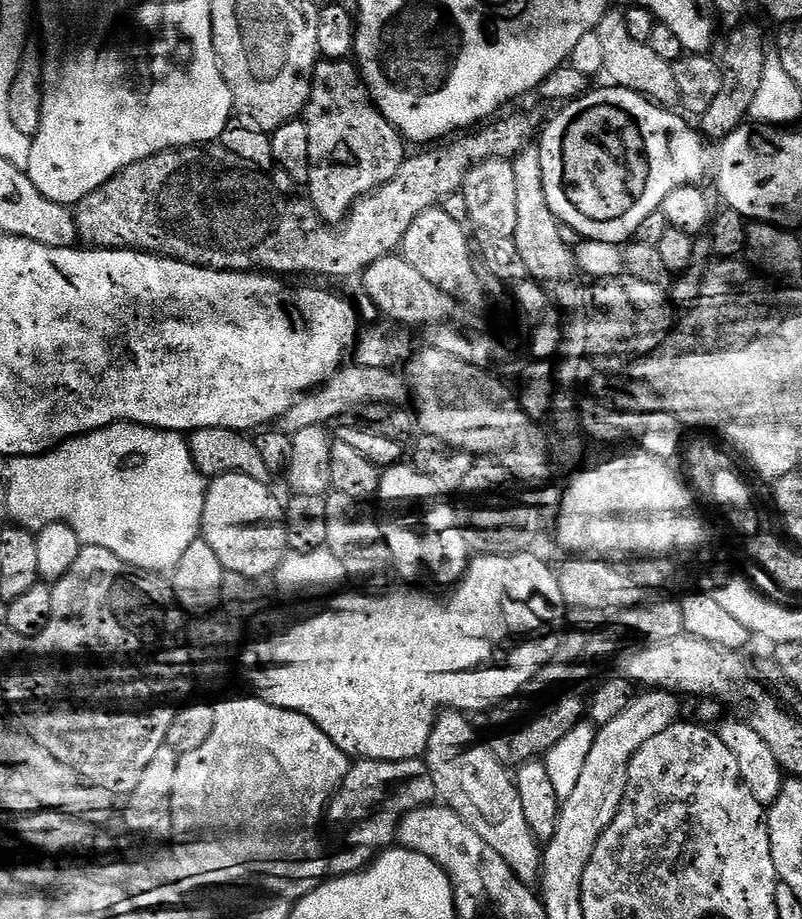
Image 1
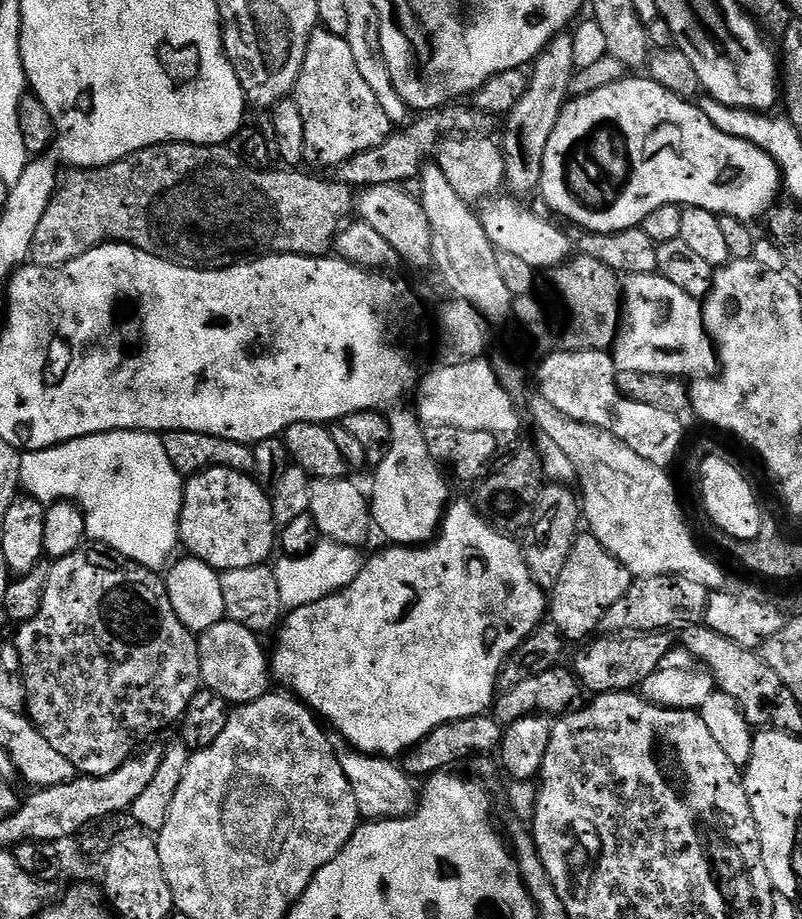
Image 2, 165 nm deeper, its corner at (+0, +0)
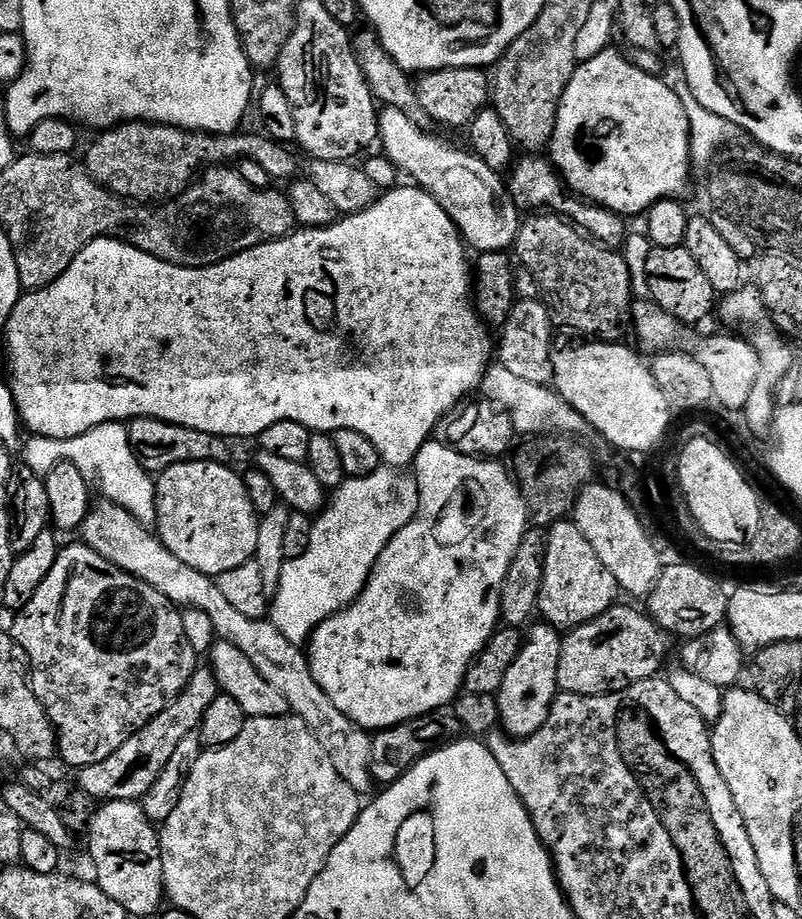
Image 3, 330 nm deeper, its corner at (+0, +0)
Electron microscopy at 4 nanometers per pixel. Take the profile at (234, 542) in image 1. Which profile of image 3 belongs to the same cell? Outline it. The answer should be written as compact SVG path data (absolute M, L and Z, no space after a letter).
M186 462L159 473L154 528L170 554L182 558L186 566L213 578L242 566L255 557L259 525L260 516L251 504L244 477L232 466Z

